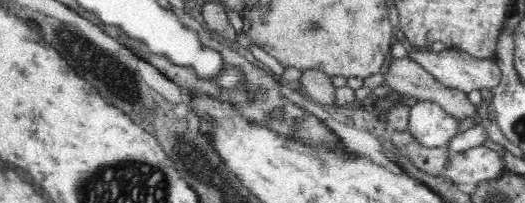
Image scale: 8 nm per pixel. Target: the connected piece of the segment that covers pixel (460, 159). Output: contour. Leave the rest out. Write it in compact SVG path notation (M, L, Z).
M479 145L467 151L454 152L443 171L455 184L473 183L498 178L505 169L500 153Z

